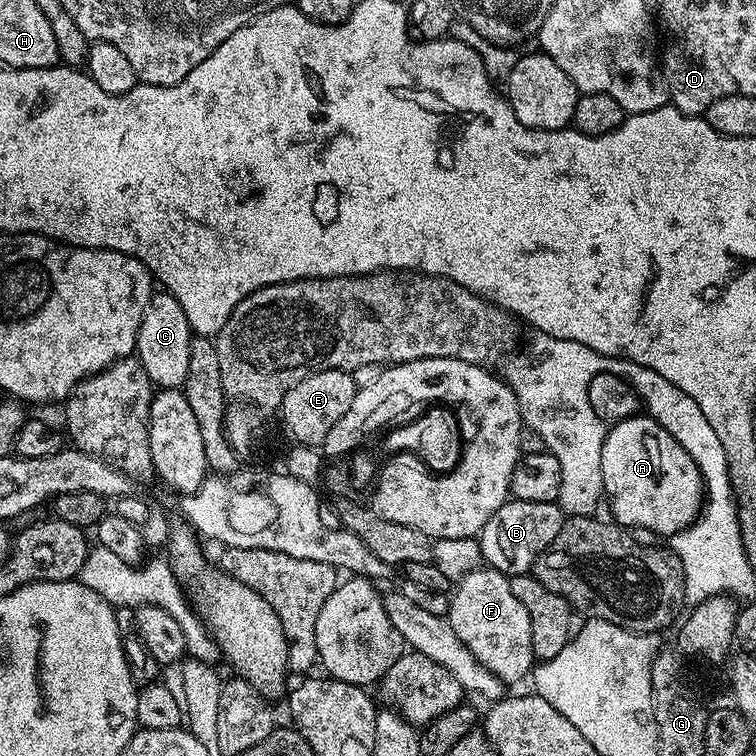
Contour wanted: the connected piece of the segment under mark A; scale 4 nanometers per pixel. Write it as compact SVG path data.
M647 414L631 416L622 422L611 425L611 427L607 429L607 436L602 446L601 468L602 482L604 483L603 495L606 497L606 504L608 502L609 506L612 507L611 519L625 529L637 530L636 528L645 528L648 532L657 532L658 535L664 536L664 538L671 538L676 532L681 532L684 528L689 528L689 526L701 515L706 499L704 495L704 479L700 476L700 471L694 462L694 458L690 458L690 454L686 454L686 450L682 450L680 443L676 441L659 422L653 420L652 417Z

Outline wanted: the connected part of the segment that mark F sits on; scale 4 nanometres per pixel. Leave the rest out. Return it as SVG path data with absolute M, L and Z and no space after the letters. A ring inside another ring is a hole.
M481 566L466 574L455 585L454 591L450 596L448 605L448 615L446 617L448 625L462 638L466 650L490 670L490 674L503 680L505 685L512 686L520 679L527 677L534 667L534 657L532 654L532 643L530 642L530 614L526 614L526 606L514 598L514 590L510 590L510 579L497 568Z

